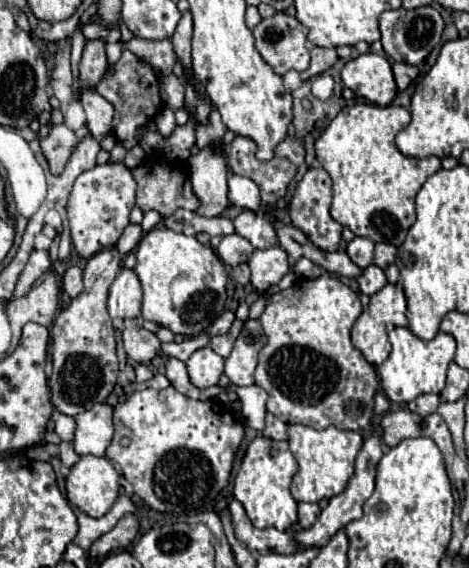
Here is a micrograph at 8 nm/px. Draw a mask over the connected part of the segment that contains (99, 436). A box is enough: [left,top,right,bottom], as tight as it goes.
[73,402,115,456]

